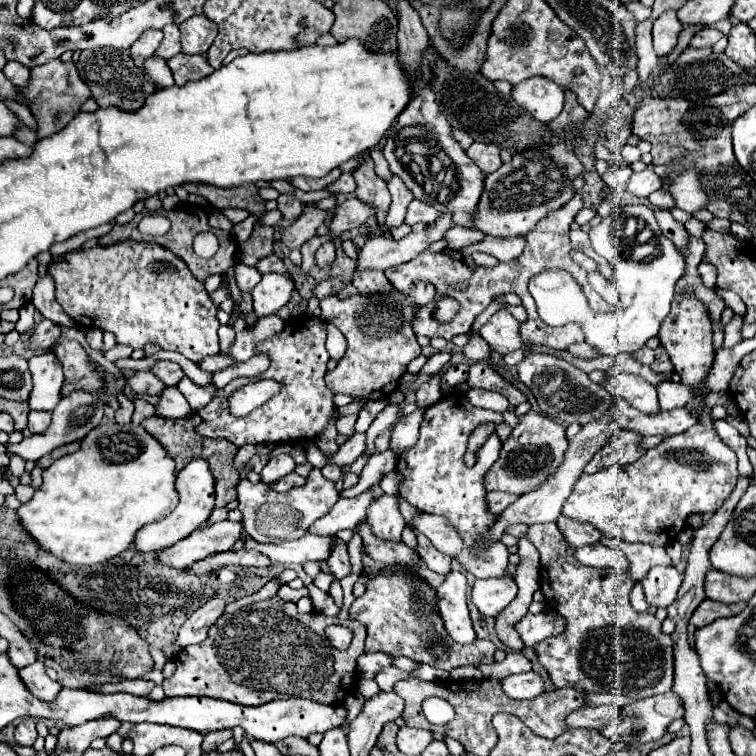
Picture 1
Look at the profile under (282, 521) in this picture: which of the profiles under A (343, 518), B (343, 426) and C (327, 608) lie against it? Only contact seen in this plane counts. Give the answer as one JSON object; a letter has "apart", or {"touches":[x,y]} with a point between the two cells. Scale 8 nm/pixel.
{"A":{"touches":[322,515]},"B":"apart","C":"apart"}

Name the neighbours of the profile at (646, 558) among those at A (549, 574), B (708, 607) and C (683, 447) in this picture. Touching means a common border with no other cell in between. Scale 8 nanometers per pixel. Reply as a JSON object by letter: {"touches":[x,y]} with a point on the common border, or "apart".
{"A":{"touches":[629,576]},"B":"apart","C":{"touches":[633,542]}}

